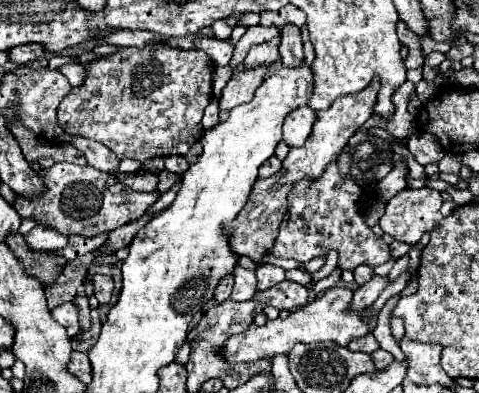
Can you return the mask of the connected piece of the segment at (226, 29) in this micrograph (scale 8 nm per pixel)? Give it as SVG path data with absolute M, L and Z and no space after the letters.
M220 19L211 26L214 36L220 40L227 41L232 33L232 29L227 25L226 19Z

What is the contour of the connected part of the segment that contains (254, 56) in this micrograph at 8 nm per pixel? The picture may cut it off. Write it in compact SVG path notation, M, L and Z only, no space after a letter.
M274 37L272 41L262 43L262 45L254 45L244 59L244 69L252 71L258 67L270 67L272 63L276 63L278 61L278 45L280 45L280 37Z

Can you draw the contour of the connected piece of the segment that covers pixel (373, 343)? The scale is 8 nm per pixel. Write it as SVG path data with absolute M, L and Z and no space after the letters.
M366 335L366 337L354 339L354 341L350 343L350 347L356 349L356 351L362 351L362 353L374 353L380 345L378 345L378 341L374 339L374 335Z

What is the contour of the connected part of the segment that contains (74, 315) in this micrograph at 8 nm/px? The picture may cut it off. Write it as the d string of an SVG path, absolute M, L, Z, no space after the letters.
M72 301L54 307L50 313L52 313L54 321L58 321L68 331L70 337L74 337L80 331L78 329L78 307Z

